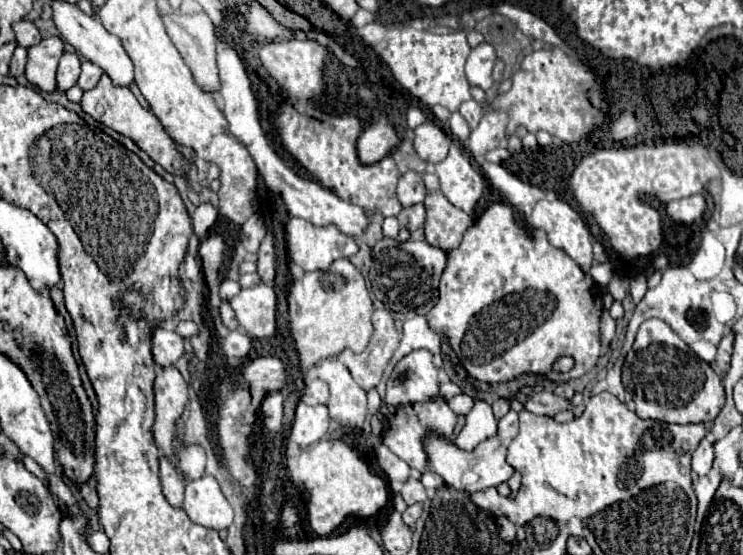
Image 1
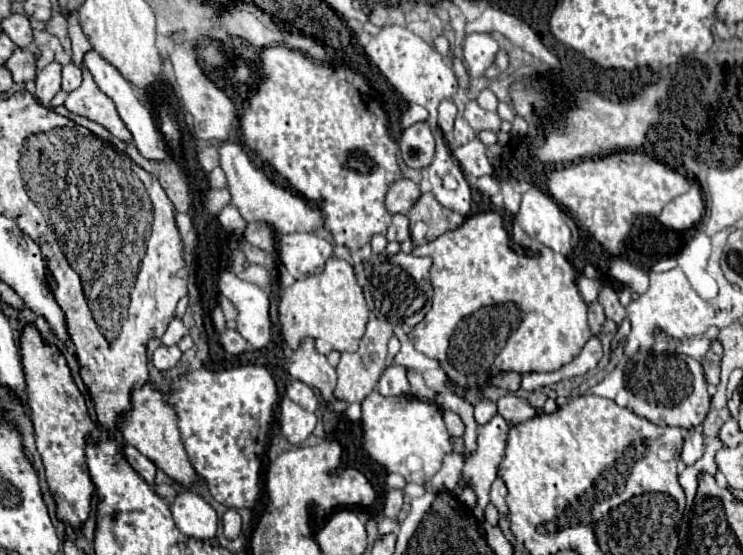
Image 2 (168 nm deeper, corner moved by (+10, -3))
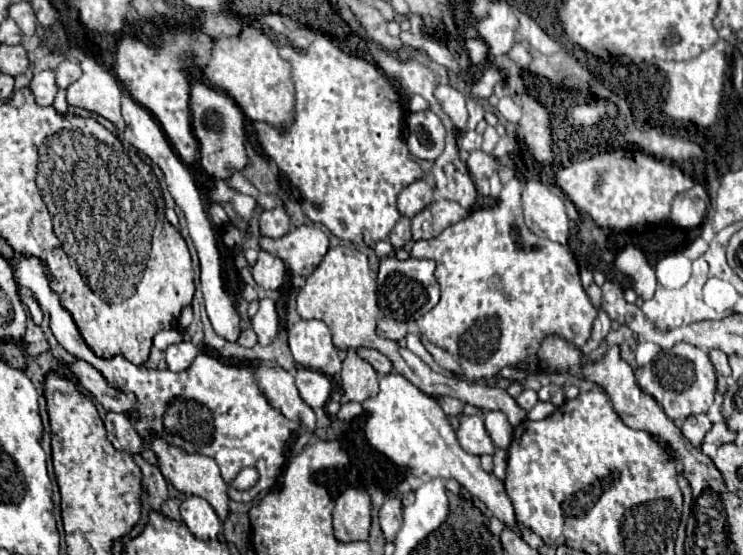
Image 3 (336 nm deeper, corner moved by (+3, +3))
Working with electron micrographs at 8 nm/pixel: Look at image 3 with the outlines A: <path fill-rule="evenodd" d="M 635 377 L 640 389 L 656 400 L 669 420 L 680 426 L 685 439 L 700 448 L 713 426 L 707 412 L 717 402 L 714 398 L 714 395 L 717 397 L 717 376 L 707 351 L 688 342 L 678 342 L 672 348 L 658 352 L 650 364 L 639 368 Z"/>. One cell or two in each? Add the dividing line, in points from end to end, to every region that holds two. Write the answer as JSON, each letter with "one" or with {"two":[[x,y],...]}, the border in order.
{"A":{"two":[[706,414],[690,415],[678,424]]}}

